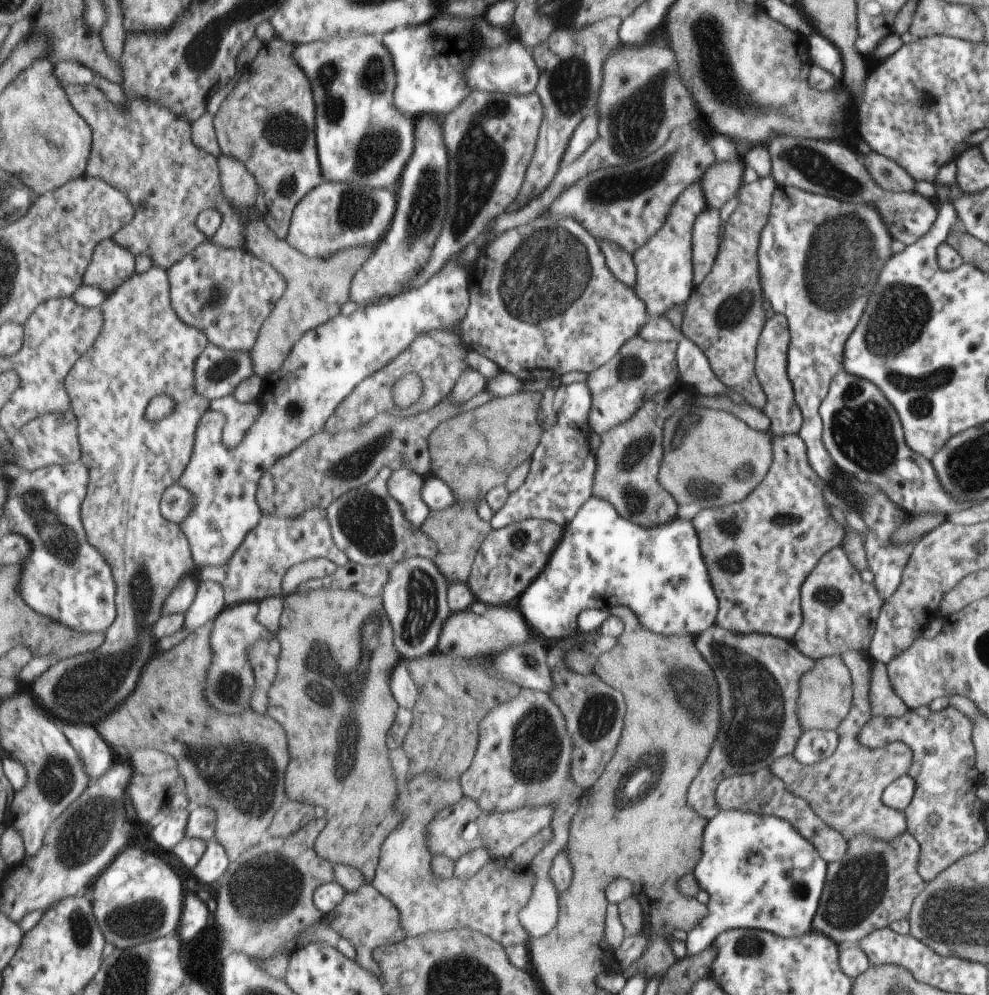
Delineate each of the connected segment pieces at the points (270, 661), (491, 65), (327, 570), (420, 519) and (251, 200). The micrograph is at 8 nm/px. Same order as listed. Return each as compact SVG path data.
M278 638L274 641L258 642L251 649L250 657L256 674L256 692L250 700L254 716L265 716L267 713L273 684L279 678L282 656L284 647Z
M514 39L510 45L490 51L481 51L465 75L471 90L505 93L506 95L528 95L537 88L540 74L533 60L533 54Z
M328 558L307 561L306 563L294 566L284 578L284 596L297 594L300 586L305 582L310 582L310 580L326 578L326 576L329 576L329 578L332 577L339 568L336 562Z
M404 467L390 478L390 493L403 506L407 519L417 528L429 519L430 511L422 500L425 476Z
M224 152L219 160L225 193L233 200L235 207L239 211L249 211L256 207L259 185L247 164Z

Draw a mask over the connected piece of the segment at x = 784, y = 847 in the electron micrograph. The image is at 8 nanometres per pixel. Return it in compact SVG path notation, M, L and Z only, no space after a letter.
M733 809L726 811L720 810L719 814L710 819L708 825L705 827L702 852L701 860L697 865L698 868L694 870L694 876L696 876L696 880L698 880L702 891L706 891L708 895L710 895L710 901L707 904L708 912L705 919L692 931L675 931L673 934L676 941L680 941L680 938L687 938L685 943L688 949L688 955L698 955L700 952L704 952L722 933L734 929L763 930L776 933L777 936L782 937L798 937L806 935L812 930L813 920L816 918L817 912L820 909L820 901L822 900L822 895L824 895L826 883L828 883L829 862L826 862L821 854L817 852L817 848L814 844L806 840L802 834L798 833L788 821L781 820L773 815L758 815L757 813L750 813L749 811L736 811Z

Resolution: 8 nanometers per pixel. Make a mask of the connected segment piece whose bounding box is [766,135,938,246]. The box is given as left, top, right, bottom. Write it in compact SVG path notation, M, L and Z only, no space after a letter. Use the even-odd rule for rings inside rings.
M778 135L766 146L771 157L771 177L778 185L798 188L831 199L842 199L842 203L853 203L855 206L872 205L884 218L889 234L906 246L924 238L937 221L938 209L933 206L932 200L917 192L891 192L882 189L873 180L858 153L849 145Z

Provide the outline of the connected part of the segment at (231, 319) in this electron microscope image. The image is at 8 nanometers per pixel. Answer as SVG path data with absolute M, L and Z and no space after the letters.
M213 241L206 242L169 272L178 317L204 332L212 345L228 351L250 353L257 347L261 332L289 288L285 277L253 251L246 247L223 248Z

